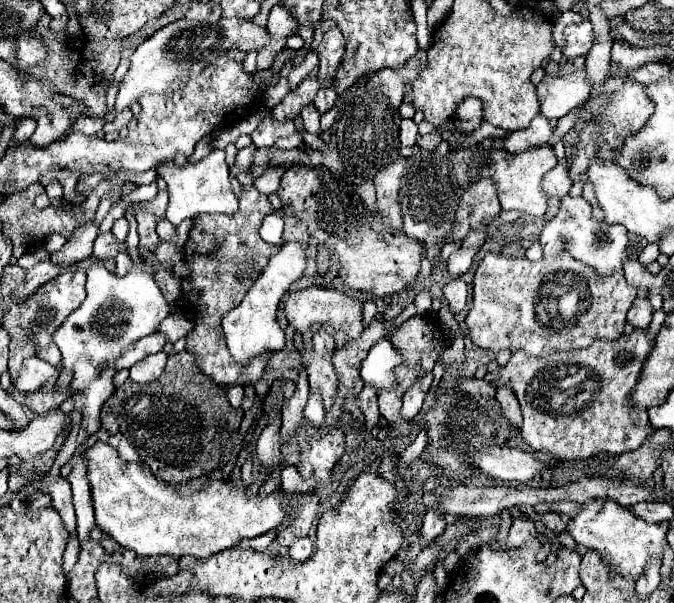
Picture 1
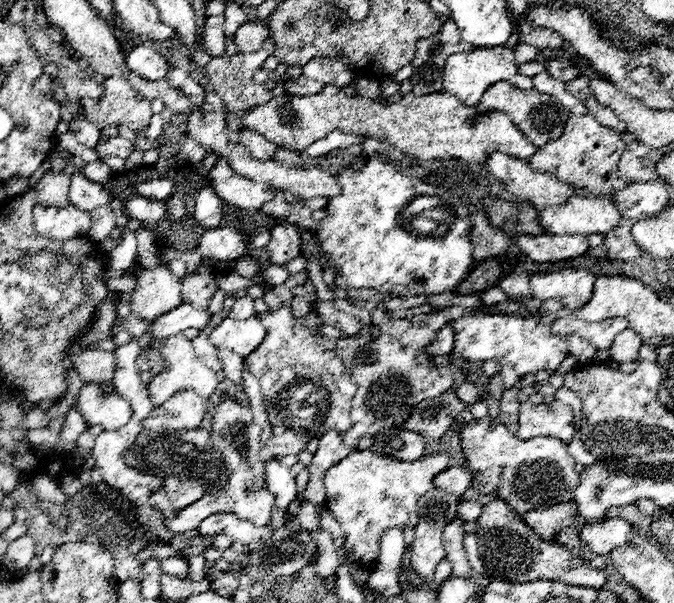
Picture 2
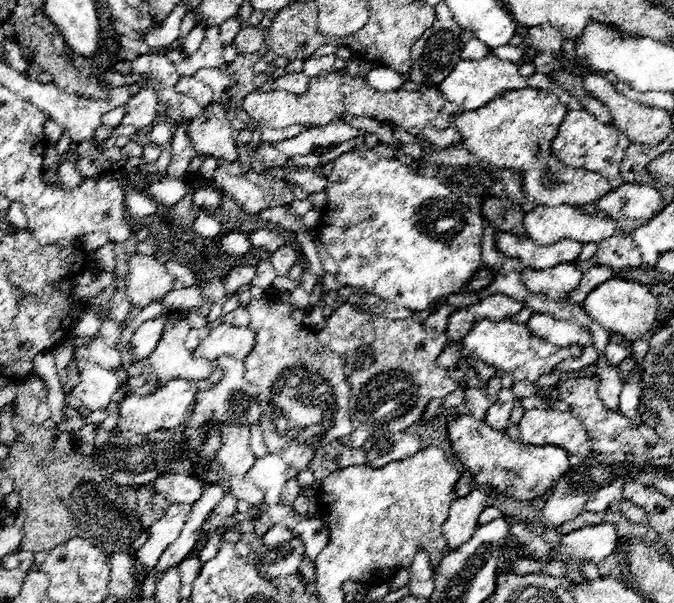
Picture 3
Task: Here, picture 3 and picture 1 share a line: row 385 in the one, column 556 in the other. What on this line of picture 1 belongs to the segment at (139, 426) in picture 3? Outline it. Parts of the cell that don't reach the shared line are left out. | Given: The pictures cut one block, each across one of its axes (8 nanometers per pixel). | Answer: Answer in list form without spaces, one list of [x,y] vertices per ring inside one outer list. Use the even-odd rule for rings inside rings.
[[[558,162],[558,166],[546,174],[544,190],[546,190],[546,194],[550,194],[550,196],[564,198],[564,196],[568,194],[570,186],[572,186],[572,180],[568,178],[564,164],[562,164],[562,162]]]

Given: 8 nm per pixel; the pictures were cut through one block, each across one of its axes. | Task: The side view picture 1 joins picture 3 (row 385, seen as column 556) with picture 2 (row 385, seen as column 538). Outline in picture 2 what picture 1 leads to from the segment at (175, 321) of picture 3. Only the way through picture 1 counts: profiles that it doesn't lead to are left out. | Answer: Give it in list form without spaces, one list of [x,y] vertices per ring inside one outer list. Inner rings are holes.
[[[176,334],[172,338],[166,338],[160,346],[160,356],[162,356],[162,372],[148,382],[150,400],[154,406],[160,406],[160,402],[166,402],[176,390],[192,388],[202,398],[208,398],[216,390],[216,384],[218,384],[216,372],[206,368],[206,364],[202,360],[198,360],[198,356],[192,350],[192,342],[186,340],[184,334]]]

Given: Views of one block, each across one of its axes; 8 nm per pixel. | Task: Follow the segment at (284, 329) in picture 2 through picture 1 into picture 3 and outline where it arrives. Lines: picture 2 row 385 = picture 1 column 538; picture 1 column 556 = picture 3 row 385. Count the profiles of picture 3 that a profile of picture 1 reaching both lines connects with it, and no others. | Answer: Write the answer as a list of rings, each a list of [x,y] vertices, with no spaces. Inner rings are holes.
[[[264,296],[250,300],[246,310],[250,314],[248,328],[256,334],[256,346],[252,348],[252,354],[248,354],[246,358],[246,378],[258,388],[260,410],[262,410],[260,428],[262,428],[264,444],[268,452],[280,454],[288,466],[294,466],[298,472],[306,470],[314,460],[318,448],[352,432],[350,412],[348,412],[348,396],[352,388],[344,374],[346,362],[340,354],[322,350],[320,344],[316,342],[316,336],[308,328],[292,320],[292,306],[288,302]]]

